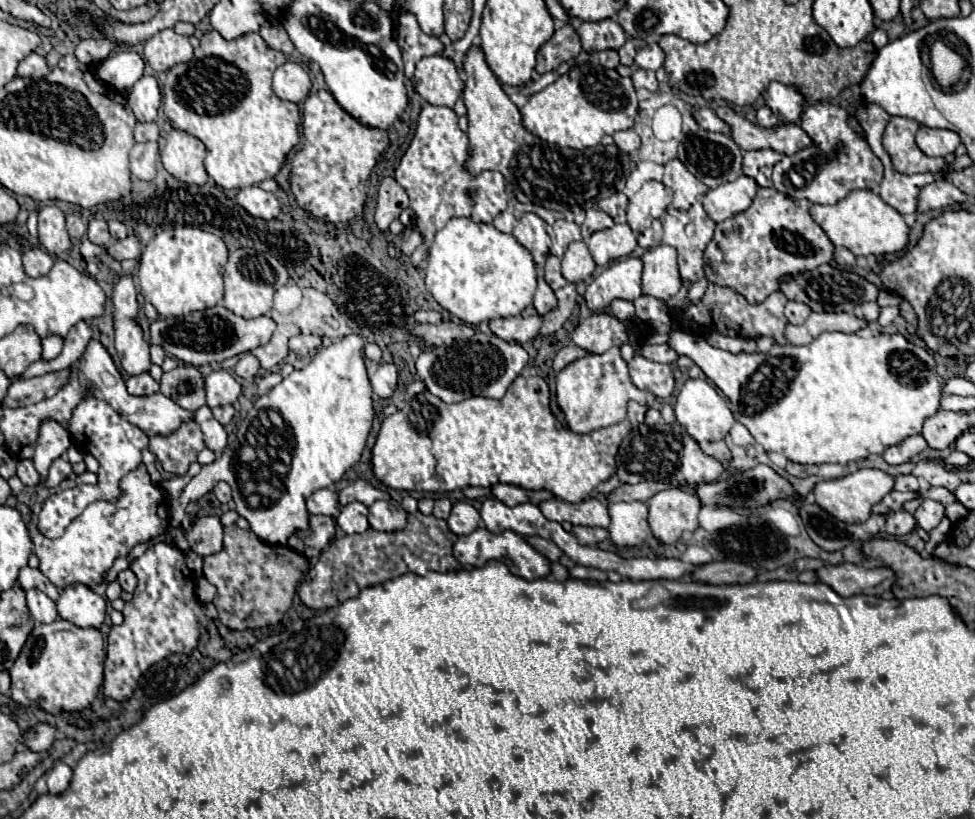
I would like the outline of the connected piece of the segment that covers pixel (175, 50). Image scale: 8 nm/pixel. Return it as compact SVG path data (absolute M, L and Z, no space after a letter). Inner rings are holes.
M163 29L145 41L143 57L155 71L167 71L177 63L193 57L193 47L187 37L177 35L173 29Z

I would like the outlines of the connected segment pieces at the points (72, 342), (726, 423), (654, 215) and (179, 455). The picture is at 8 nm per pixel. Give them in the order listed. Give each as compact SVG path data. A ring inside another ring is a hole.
M79 321L77 325L73 325L73 329L67 333L65 337L65 347L61 351L59 357L51 359L51 361L45 361L45 359L39 359L35 365L29 365L27 367L27 373L23 373L23 377L17 377L17 379L31 379L31 377L39 377L39 375L45 375L45 373L53 373L53 371L61 371L61 369L67 369L71 363L75 363L87 343L91 341L91 329L85 321Z
M689 379L685 381L683 389L677 395L677 401L673 405L675 409L675 417L677 421L685 427L685 431L697 441L697 443L705 443L705 441L719 441L723 439L729 429L733 427L735 419L731 409L727 407L725 399L715 391L713 385L709 385L703 379Z
M659 181L643 183L643 187L629 199L627 207L629 227L635 233L651 227L651 221L663 217L669 203L671 203L671 189L667 189Z
M195 421L183 423L175 433L155 435L149 439L149 451L157 457L167 473L175 475L185 475L201 449L205 449L205 443Z

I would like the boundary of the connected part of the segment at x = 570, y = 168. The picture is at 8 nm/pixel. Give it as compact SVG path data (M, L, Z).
M469 49L463 69L467 75L463 99L469 117L467 135L471 141L471 159L467 161L467 169L471 173L477 175L485 169L499 171L513 187L519 203L535 203L559 213L575 213L575 205L585 209L589 203L595 203L623 189L631 159L617 145L595 145L583 151L547 145L533 133L525 131L521 125L519 109L501 89L481 49Z

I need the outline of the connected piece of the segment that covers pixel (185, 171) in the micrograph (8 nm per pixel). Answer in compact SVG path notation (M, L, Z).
M173 129L167 135L167 145L161 151L163 167L177 179L189 185L205 185L209 175L203 167L205 145L185 131Z

